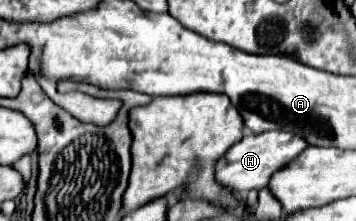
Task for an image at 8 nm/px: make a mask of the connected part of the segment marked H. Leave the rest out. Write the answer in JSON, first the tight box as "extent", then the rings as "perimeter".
{"extent":[217,133,309,193],"perimeter":[[[261,133],[261,135],[245,135],[233,149],[229,149],[217,163],[217,181],[227,185],[233,191],[247,193],[251,189],[263,189],[269,185],[269,177],[277,173],[277,169],[283,169],[301,149],[309,147],[307,141],[301,141],[301,137],[291,133]]]}

